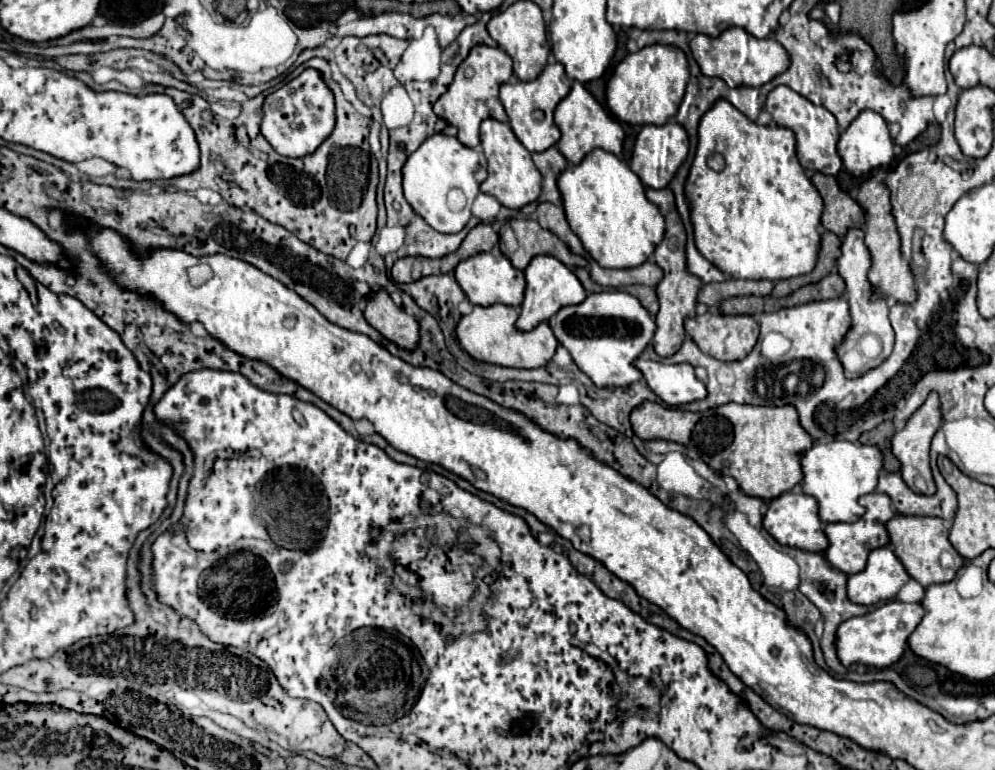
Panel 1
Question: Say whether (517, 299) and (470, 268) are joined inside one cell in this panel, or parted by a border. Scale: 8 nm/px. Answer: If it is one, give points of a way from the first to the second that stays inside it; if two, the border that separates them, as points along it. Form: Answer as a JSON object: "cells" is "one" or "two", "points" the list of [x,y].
{"cells":"one","points":[[475,283]]}

